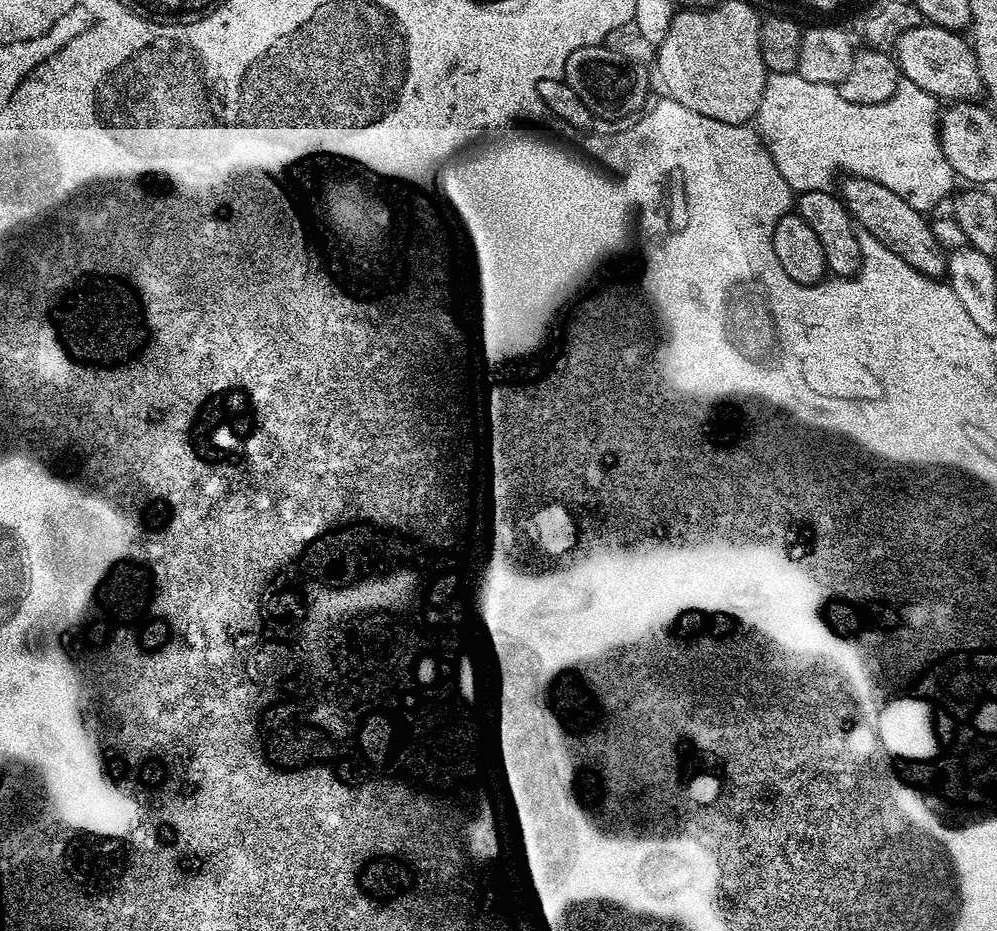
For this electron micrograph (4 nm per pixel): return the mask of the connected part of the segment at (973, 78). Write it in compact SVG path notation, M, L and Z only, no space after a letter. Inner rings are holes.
M923 22L916 29L908 29L896 40L895 62L903 79L914 82L940 102L972 100L981 95L980 71L976 69L976 53L971 43L959 31Z

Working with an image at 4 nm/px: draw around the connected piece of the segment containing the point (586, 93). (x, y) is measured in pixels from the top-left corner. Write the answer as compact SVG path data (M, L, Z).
M592 45L574 50L570 54L570 57L566 60L562 78L570 86L570 90L574 90L574 94L578 94L578 98L582 98L582 102L586 103L586 110L590 110L593 117L616 119L625 118L626 115L637 114L645 107L647 96L650 93L648 71L649 69L645 65L626 62L626 58L619 57L618 54L614 54L613 51L603 45Z

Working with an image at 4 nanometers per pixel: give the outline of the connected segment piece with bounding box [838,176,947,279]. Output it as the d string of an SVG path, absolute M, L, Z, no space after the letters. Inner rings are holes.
M848 176L845 184L841 183L838 188L838 195L844 201L845 207L852 216L853 221L867 235L878 238L882 246L886 246L889 252L893 252L896 259L901 260L904 265L910 265L922 273L923 276L932 279L941 279L947 273L947 255L940 247L929 219L910 206L894 190L886 190L873 180L867 180L861 176Z

